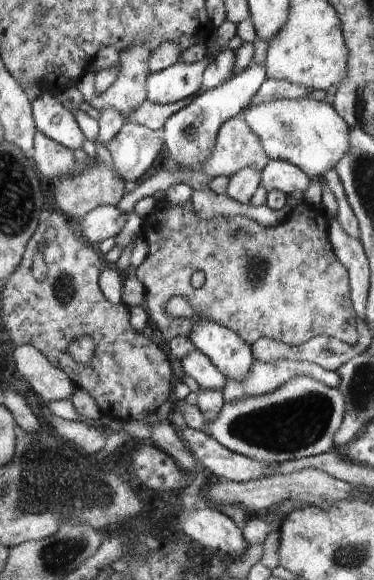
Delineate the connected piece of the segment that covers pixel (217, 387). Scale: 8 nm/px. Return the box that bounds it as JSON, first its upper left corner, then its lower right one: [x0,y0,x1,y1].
[182,349,227,392]

